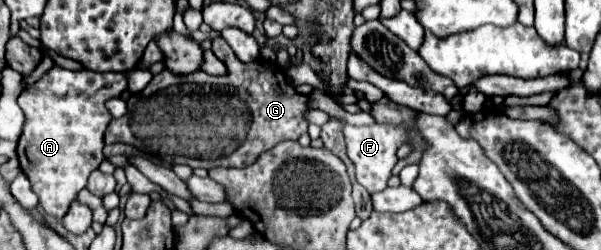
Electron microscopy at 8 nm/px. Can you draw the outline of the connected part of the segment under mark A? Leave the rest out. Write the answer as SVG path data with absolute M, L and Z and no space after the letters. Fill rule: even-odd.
M54 66L18 96L18 106L26 114L18 158L46 214L64 218L70 202L104 160L104 130L112 120L104 102L120 96L126 88L128 78L124 72L66 70Z

